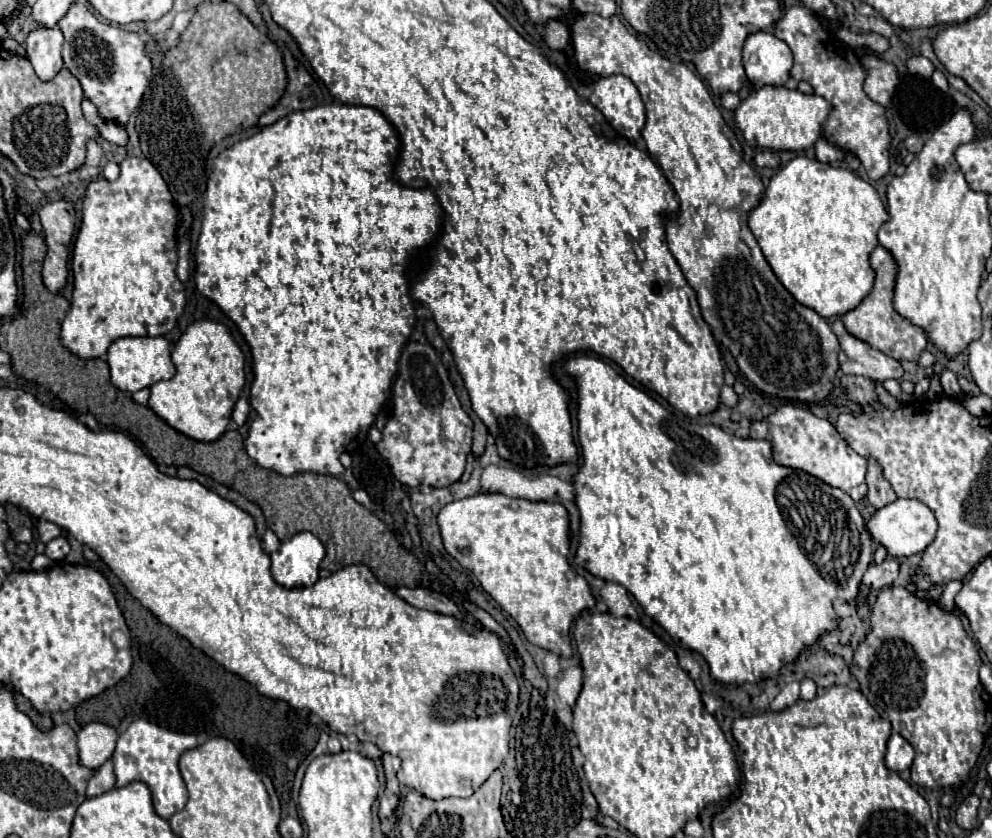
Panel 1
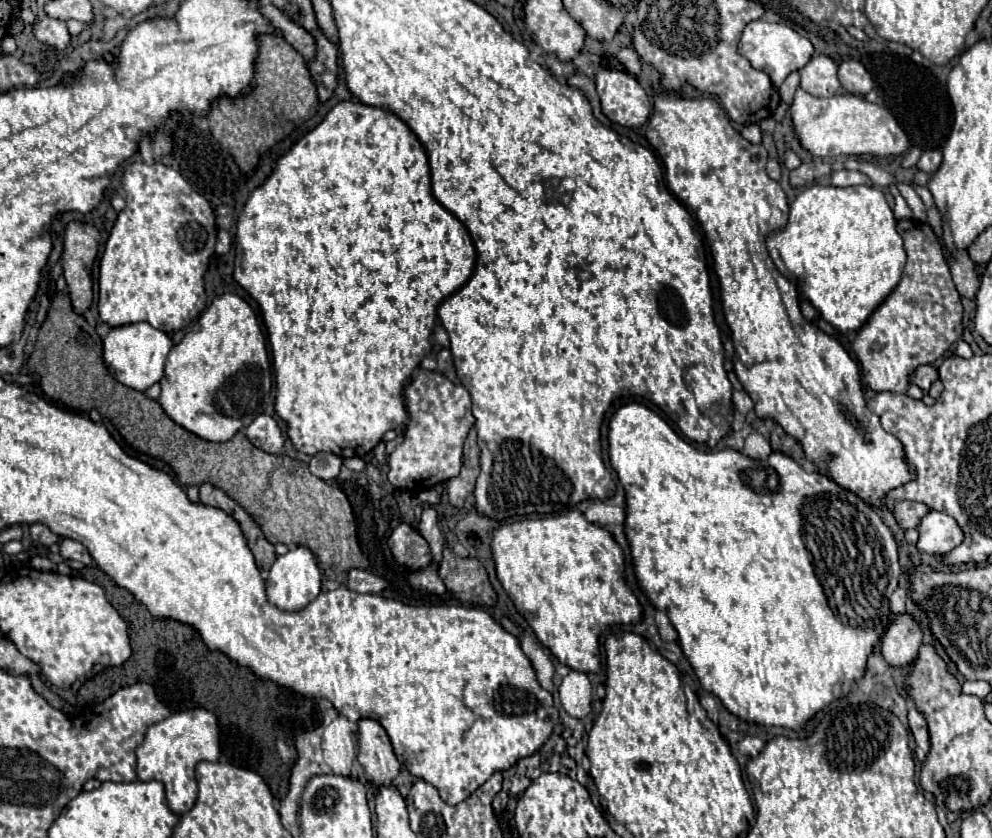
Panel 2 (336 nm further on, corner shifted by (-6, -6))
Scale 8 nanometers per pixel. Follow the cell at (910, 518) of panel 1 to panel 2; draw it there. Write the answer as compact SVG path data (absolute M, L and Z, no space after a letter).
M928 511L922 517L918 533L920 533L920 539L916 543L918 551L930 555L946 555L964 539L958 523L950 515L938 511Z

